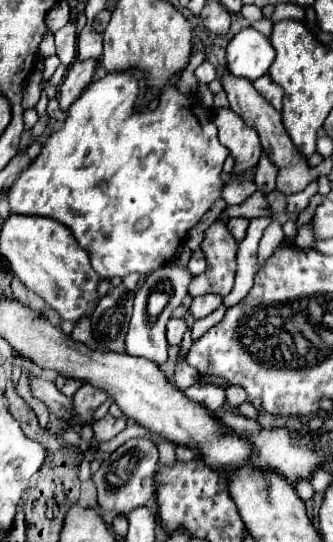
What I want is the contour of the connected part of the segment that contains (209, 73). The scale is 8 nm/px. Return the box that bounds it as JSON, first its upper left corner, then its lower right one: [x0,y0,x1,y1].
[195,61,217,83]

